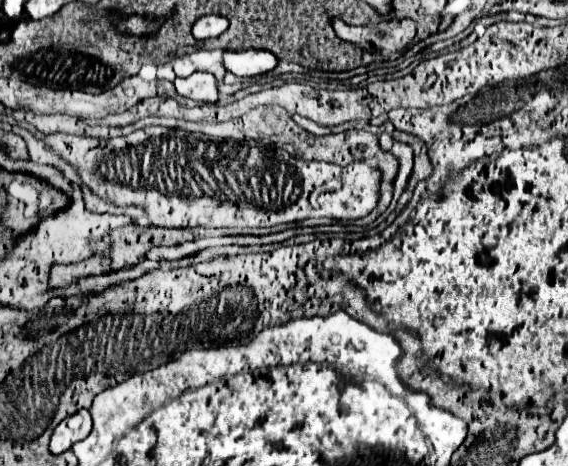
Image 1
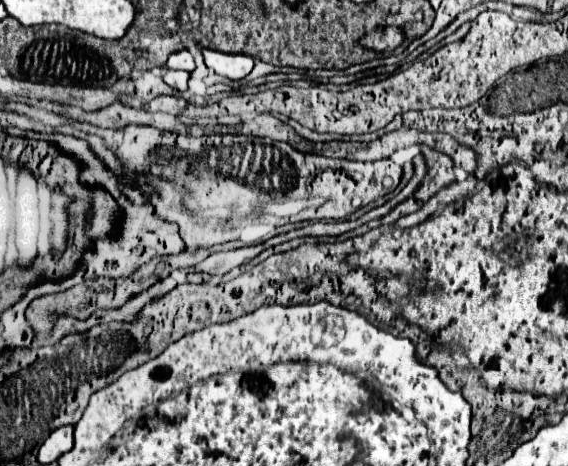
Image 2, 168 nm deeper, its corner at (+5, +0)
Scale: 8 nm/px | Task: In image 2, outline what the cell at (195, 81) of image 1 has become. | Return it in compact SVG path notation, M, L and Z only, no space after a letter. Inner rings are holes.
M168 69L166 75L164 75L164 81L166 81L170 87L174 87L176 91L186 91L186 89L188 89L188 77L190 77L188 71Z

